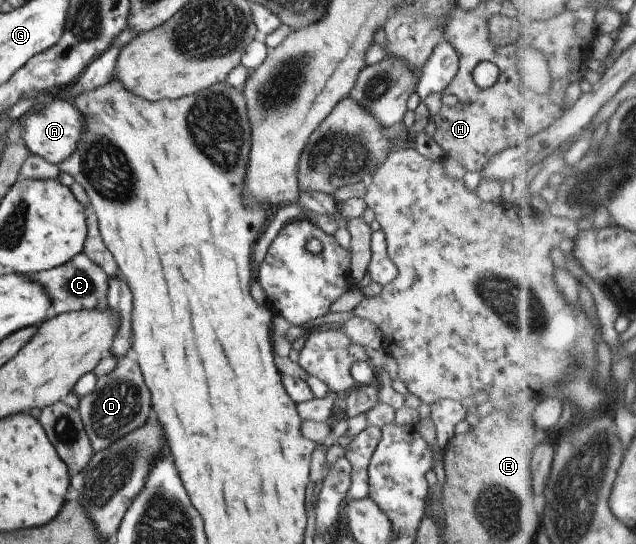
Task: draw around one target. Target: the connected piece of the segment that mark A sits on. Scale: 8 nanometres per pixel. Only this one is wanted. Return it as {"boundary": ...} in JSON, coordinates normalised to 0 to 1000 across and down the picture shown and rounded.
{"boundary":[[[77,178],[71,184],[72,189],[60,204],[50,204],[47,199],[28,215],[28,226],[35,230],[31,259],[47,283],[60,285],[69,296],[88,303],[119,274],[119,263],[132,241],[132,215],[108,184],[91,178]]]}

